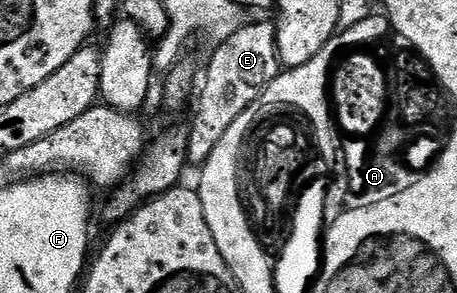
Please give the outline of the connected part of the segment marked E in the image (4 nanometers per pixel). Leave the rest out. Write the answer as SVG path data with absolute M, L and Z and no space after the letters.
M246 21L216 49L205 70L205 87L202 90L200 87L195 98L197 112L193 126L188 127L190 163L205 163L211 152L215 152L230 137L239 115L246 113L254 102L261 99L266 88L283 72L281 57L277 54L277 27L272 21Z

